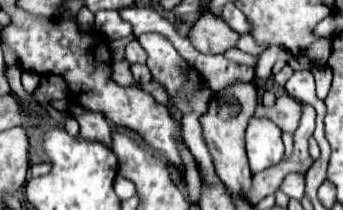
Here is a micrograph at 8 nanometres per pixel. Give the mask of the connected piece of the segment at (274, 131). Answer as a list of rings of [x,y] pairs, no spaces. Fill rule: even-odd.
[[[250,118],[246,128],[246,154],[252,172],[278,164],[284,156],[282,130],[268,118]]]

